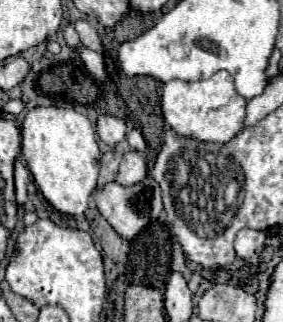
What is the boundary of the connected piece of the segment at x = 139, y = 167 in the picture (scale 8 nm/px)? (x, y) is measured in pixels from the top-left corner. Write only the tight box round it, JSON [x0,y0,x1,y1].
[117,152,147,186]

